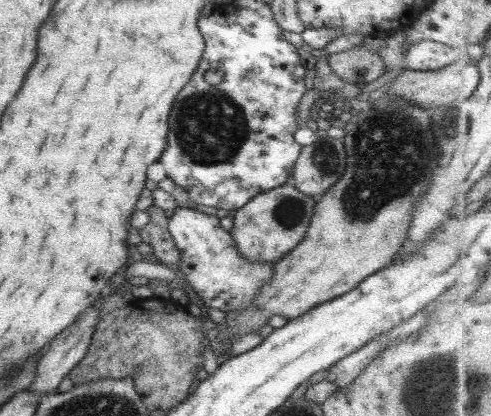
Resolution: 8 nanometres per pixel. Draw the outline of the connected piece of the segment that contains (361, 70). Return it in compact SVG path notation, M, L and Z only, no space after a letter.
M358 46L329 54L327 64L337 78L359 88L374 81L386 70L378 52L362 50Z

